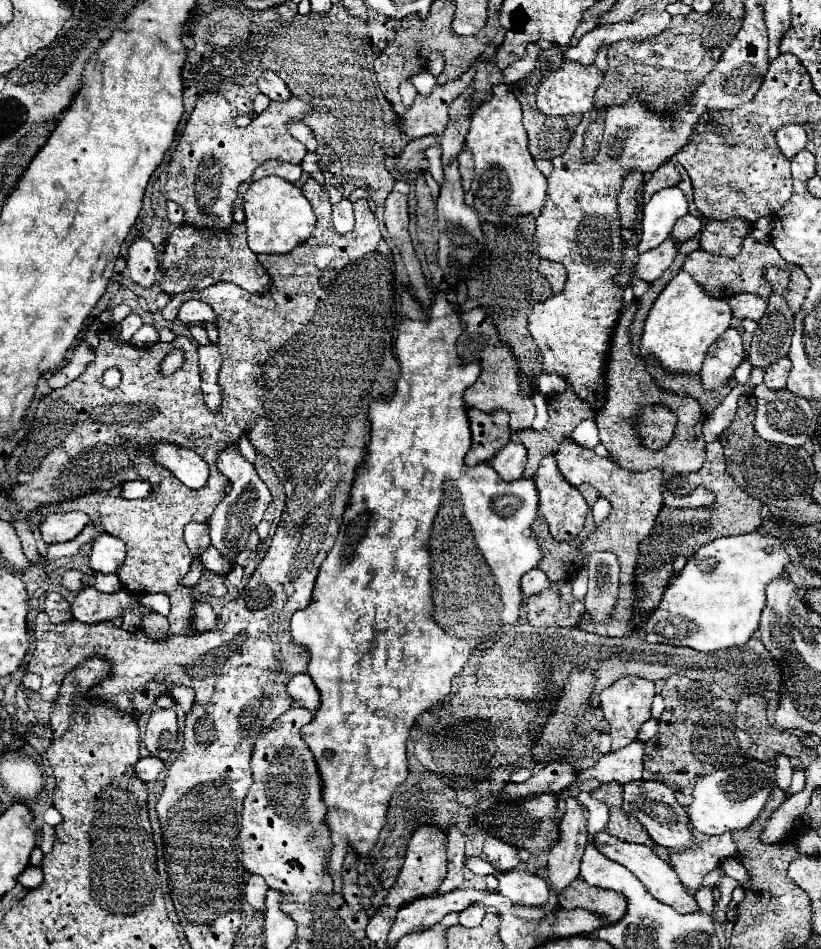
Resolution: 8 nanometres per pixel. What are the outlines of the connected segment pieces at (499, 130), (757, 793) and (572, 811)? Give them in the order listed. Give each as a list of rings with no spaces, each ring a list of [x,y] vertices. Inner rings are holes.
[[[495,84],[491,88],[491,94],[479,104],[471,118],[471,128],[465,138],[465,144],[473,152],[475,160],[475,178],[471,190],[475,194],[475,208],[483,216],[483,220],[497,222],[501,218],[517,218],[529,212],[539,212],[543,208],[547,194],[547,178],[533,164],[533,156],[527,148],[527,134],[521,124],[521,106],[507,84]]]
[[[747,760],[739,768],[717,770],[715,774],[699,776],[695,778],[693,786],[693,802],[685,808],[687,818],[695,830],[707,836],[747,828],[763,810],[773,782],[773,768],[759,760]]]
[[[567,798],[565,812],[559,822],[559,840],[549,852],[547,878],[559,894],[579,876],[581,856],[587,844],[587,808],[577,798]]]

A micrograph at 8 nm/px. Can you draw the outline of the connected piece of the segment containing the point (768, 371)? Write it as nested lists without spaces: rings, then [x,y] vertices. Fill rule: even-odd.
[[[785,356],[773,364],[769,364],[765,368],[765,384],[771,386],[773,390],[779,390],[779,388],[785,388],[787,384],[787,374],[791,370],[791,360]]]

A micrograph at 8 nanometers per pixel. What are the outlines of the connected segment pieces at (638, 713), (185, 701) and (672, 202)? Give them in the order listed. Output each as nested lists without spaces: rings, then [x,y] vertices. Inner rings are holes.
[[[621,678],[617,682],[613,682],[609,688],[605,688],[601,694],[599,694],[599,700],[601,700],[601,710],[605,714],[605,720],[609,722],[611,730],[609,730],[609,736],[611,736],[611,746],[613,750],[619,750],[627,744],[631,744],[637,736],[637,730],[639,726],[651,718],[651,702],[653,702],[653,696],[655,696],[655,688],[653,688],[653,682],[651,680],[645,680],[645,678]]]
[[[175,684],[167,694],[169,694],[175,702],[179,702],[179,706],[181,706],[181,710],[183,710],[185,714],[191,710],[191,706],[193,706],[193,696],[195,696],[191,688],[181,686],[181,684]]]
[[[663,188],[649,198],[643,206],[643,220],[641,220],[641,244],[637,250],[643,254],[651,248],[657,248],[663,240],[669,238],[673,224],[689,212],[689,204],[685,194],[677,188]]]

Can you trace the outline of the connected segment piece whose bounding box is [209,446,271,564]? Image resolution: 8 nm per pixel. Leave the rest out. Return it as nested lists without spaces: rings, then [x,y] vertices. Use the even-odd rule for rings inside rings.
[[[225,446],[219,452],[217,458],[217,468],[221,474],[225,474],[231,480],[231,492],[219,502],[219,506],[215,508],[215,512],[209,518],[209,528],[211,528],[211,546],[215,546],[221,556],[229,562],[235,564],[237,556],[241,550],[247,548],[247,536],[253,528],[257,528],[257,524],[263,518],[265,508],[271,504],[271,492],[269,488],[263,484],[263,480],[257,476],[253,464],[249,460],[243,458],[243,454],[239,452],[237,446]]]

